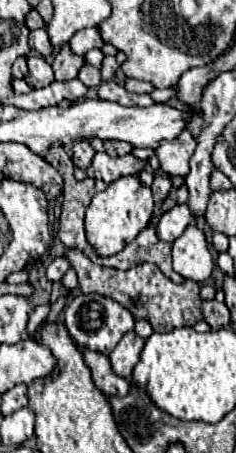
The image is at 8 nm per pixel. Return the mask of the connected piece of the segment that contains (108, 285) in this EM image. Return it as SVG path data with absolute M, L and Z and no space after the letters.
M68 249L66 259L76 269L78 287L82 293L86 295L98 293L118 301L122 307L126 307L132 313L134 319L148 321L152 329L158 333L166 333L176 327L190 327L204 319L200 285L196 281L186 279L182 283L172 283L154 263L140 263L126 271L120 271L114 267L102 267L92 263L82 251L76 251L76 249Z

